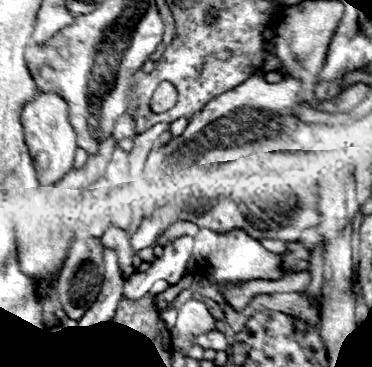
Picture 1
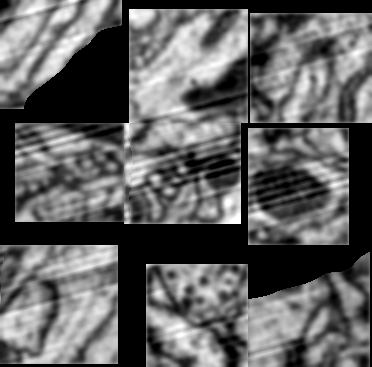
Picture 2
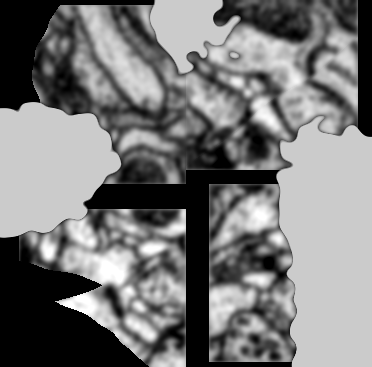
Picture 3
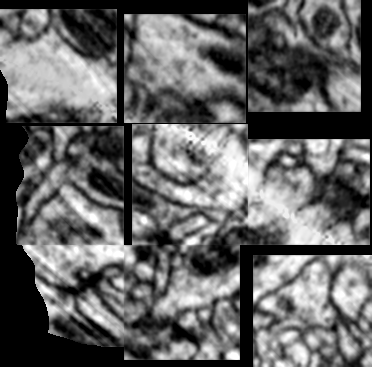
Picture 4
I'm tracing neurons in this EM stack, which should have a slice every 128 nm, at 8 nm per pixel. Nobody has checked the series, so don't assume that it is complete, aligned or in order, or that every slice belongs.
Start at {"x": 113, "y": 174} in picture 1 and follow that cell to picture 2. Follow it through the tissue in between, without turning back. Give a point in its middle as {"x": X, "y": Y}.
{"x": 95, "y": 199}

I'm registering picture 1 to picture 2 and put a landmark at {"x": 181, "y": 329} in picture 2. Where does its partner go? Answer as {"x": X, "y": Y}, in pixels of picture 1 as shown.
{"x": 271, "y": 273}

